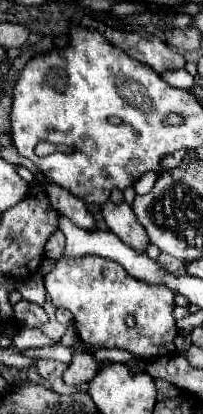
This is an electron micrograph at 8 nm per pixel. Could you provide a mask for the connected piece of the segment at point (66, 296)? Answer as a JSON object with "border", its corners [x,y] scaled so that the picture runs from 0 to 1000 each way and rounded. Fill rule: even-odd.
{"border":[[[399,618],[379,628],[281,628],[261,652],[222,667],[222,700],[251,729],[330,744],[369,763],[369,792],[419,831],[468,841],[616,841],[685,865],[754,865],[764,855],[872,855],[852,816],[872,787],[852,768],[862,705],[823,691],[714,686],[635,667],[606,643],[488,618]],[[655,763],[665,787],[616,787],[616,768]]]}

